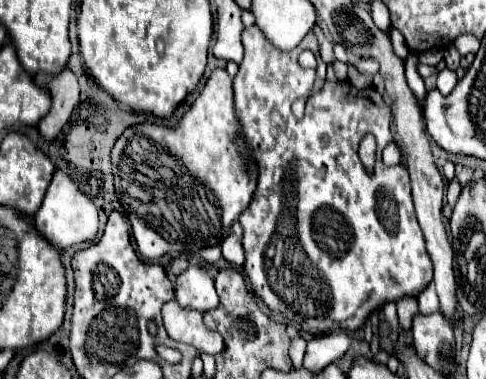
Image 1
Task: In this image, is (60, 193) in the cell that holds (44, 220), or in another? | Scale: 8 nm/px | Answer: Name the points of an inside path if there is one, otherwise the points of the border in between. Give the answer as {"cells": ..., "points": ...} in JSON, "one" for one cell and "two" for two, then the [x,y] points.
{"cells":"one","points":[[49,205]]}

